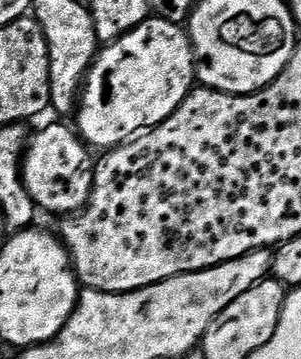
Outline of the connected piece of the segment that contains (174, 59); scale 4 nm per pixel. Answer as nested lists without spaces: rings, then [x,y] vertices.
[[[145,18],[132,32],[97,51],[81,84],[77,133],[95,151],[113,150],[139,132],[168,120],[195,86],[189,33],[163,18]]]

